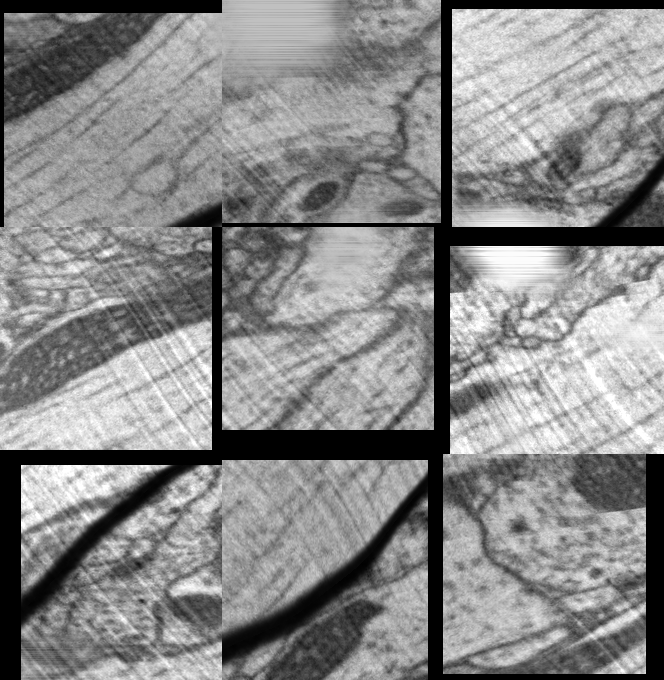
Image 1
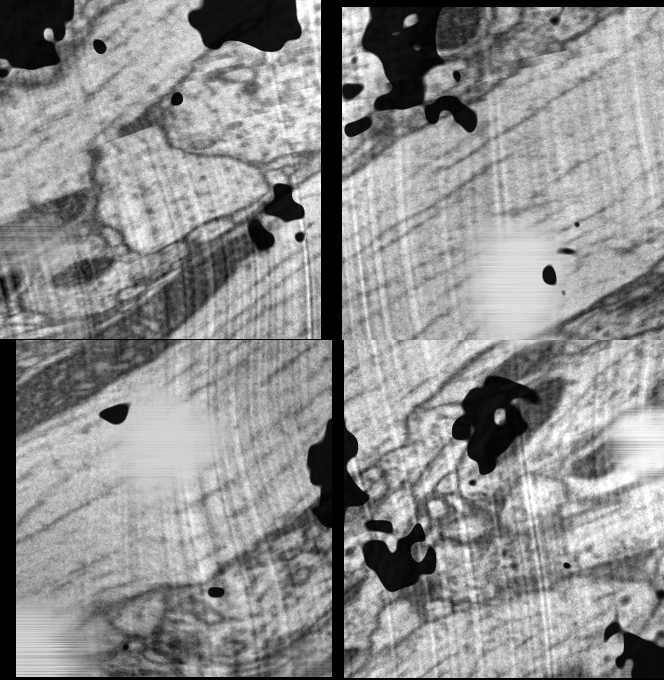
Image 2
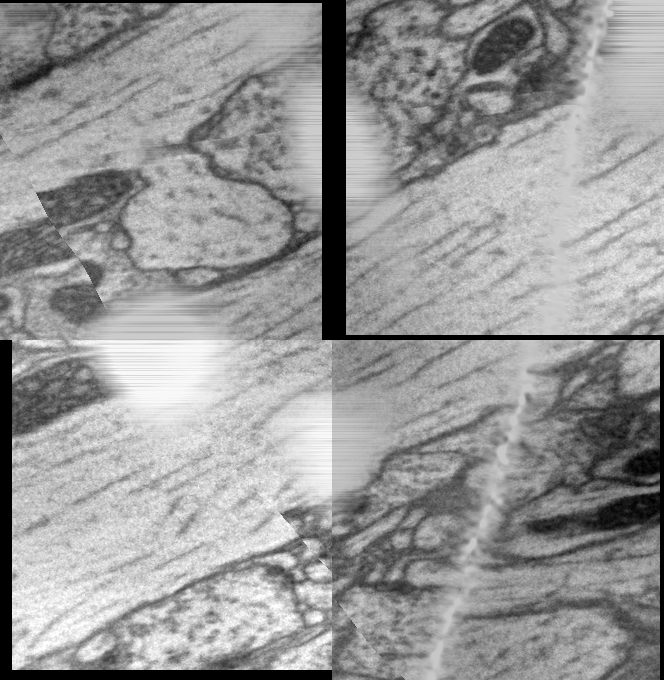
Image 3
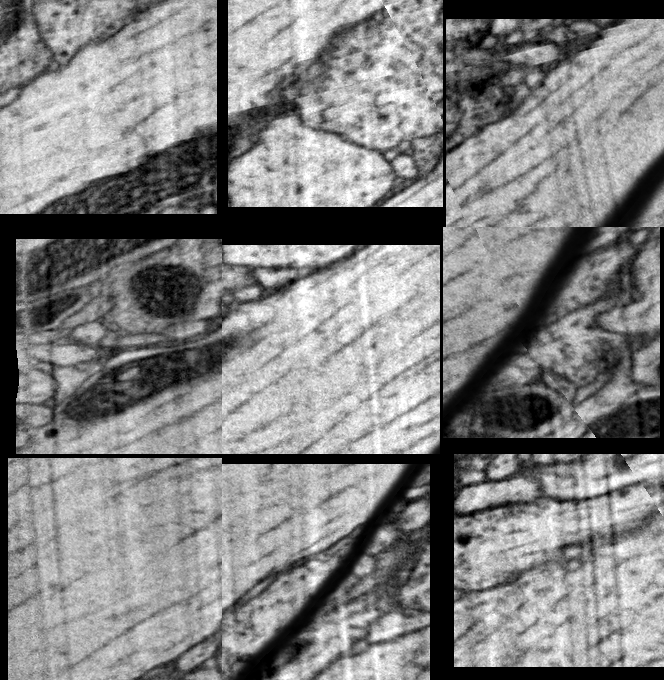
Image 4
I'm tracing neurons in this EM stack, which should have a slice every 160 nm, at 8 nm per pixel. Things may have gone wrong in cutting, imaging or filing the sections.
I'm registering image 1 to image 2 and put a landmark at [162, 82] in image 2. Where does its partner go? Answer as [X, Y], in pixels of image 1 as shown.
[488, 474]

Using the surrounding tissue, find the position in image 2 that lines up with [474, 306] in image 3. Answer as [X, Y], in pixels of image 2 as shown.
[446, 269]

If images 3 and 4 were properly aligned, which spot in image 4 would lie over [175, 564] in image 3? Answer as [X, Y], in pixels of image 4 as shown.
[261, 554]

